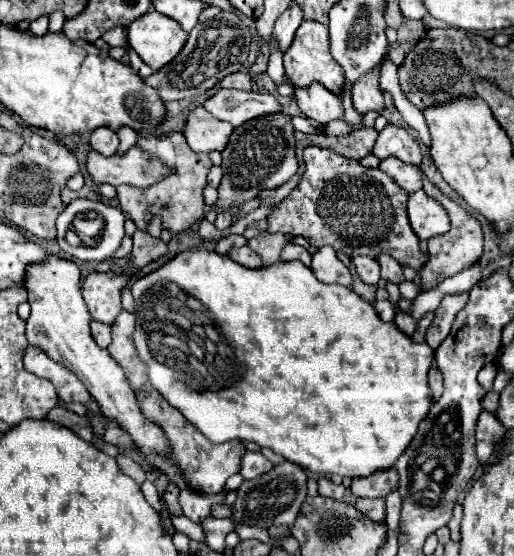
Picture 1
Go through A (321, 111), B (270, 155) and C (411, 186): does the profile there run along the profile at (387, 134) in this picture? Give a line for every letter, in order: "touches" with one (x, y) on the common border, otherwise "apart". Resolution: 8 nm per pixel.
A: apart
B: apart
C: touches (401, 161)

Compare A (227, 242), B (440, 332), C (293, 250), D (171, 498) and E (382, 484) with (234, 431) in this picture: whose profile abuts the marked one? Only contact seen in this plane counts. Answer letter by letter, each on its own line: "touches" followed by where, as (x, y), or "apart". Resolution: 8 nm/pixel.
A: touches (219, 253)
B: touches (429, 346)
C: touches (296, 260)
D: apart
E: touches (373, 473)

